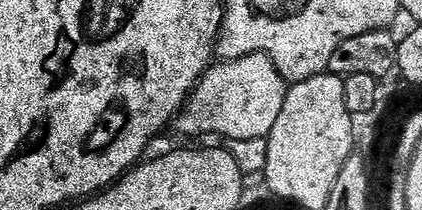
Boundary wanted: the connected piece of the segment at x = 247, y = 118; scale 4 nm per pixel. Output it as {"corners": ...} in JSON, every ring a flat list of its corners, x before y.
{"corners":[[253,53,231,61,219,60,211,64,198,81,176,118,176,126,186,137,227,137,230,141,261,142,269,138,272,127,276,127,276,119,280,119,287,88,287,81,276,71,268,55]]}

